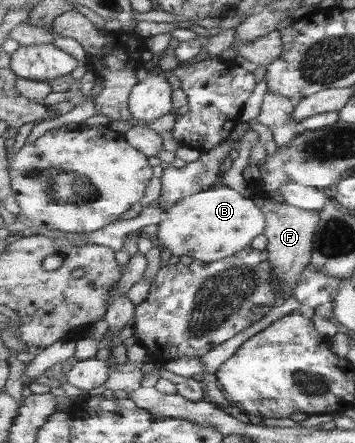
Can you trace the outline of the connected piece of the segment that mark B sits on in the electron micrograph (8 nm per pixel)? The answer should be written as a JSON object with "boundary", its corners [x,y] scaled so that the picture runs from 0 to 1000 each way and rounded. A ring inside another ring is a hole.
{"boundary":[[[623,413],[583,431],[566,431],[552,440],[532,440],[532,445],[510,449],[493,467],[473,472],[465,485],[462,497],[445,506],[442,526],[428,533],[434,544],[473,562],[485,576],[501,580],[527,576],[544,587],[555,585],[583,594],[617,589],[699,560],[724,530],[744,526],[752,508],[746,479],[721,463],[718,447],[696,449],[673,431],[645,427]]]}

